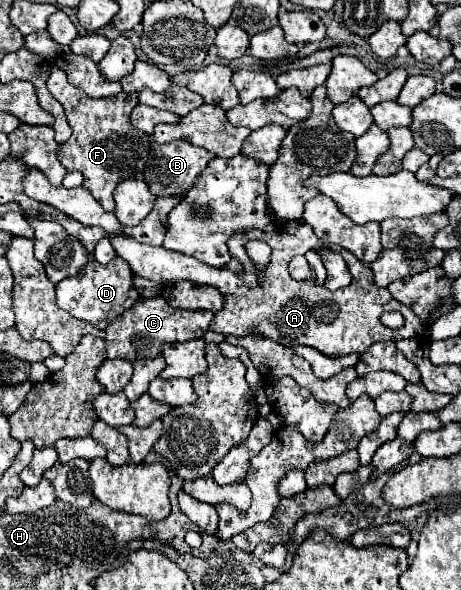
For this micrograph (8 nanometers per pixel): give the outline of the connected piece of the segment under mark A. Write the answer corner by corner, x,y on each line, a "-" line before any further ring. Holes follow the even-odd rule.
30,167
28,175
24,179
24,193
40,203
48,203
54,209
66,213
68,217
74,217
82,225
98,225
106,231
108,239
112,241
116,253
130,265
132,273
158,281
160,285
166,285
168,281
180,281
188,279
198,285
212,285
218,287
226,295
226,305
220,313
216,313
210,329
222,335
246,335
246,333
260,333
264,337
272,337
276,343
282,343
286,347
292,347
294,343
300,345
310,345
318,349
320,353
328,357
342,357
348,353
362,355
364,349
368,349
376,341
388,341
388,339
400,339
400,337
414,337
422,335
424,327
420,319
402,303
398,303
394,297
390,297
388,289
380,289
374,283
372,269
366,267
362,261
358,261
352,253
340,249
340,255
344,257
354,283
348,287
342,287
338,291
328,291
326,287
314,285
313,280
296,281
290,277
288,265
292,257
300,255
298,251
308,251
316,247
326,247
312,231
310,225
302,221
272,221
264,229
254,229
244,235
234,235
228,245
230,245
230,255
238,257
244,265
244,273
236,275
226,269
212,269
212,267
198,261
194,257
186,256
176,251
168,251
164,247
154,247
146,243
138,243
134,237
122,235
120,233
120,221
116,221
114,213
108,213
100,207
100,203
92,197
92,193
84,187
76,189
66,189
66,187
52,187
46,177
-
248,241
264,241
272,247
270,263
264,267
264,271
258,275
256,265
246,253
246,243
-
364,265
364,267
362,267
-
264,273
268,273
268,279
264,279
-
386,311
398,311
404,315
404,325
400,329
390,329
386,327
380,317

